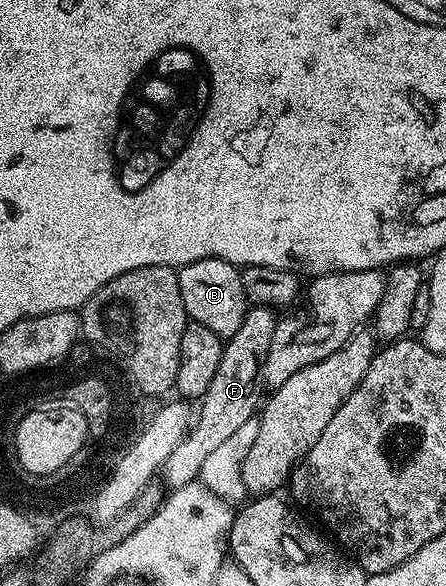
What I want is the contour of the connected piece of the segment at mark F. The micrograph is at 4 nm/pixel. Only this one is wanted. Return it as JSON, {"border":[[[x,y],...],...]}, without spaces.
{"border":[[[250,306],[243,317],[243,325],[231,338],[224,340],[223,357],[219,357],[219,370],[215,373],[207,393],[201,396],[195,418],[179,445],[171,449],[163,468],[165,483],[169,489],[187,485],[196,480],[203,469],[203,461],[228,441],[245,422],[258,414],[263,403],[261,395],[261,366],[268,361],[271,352],[271,337],[279,315],[271,307]]]}

